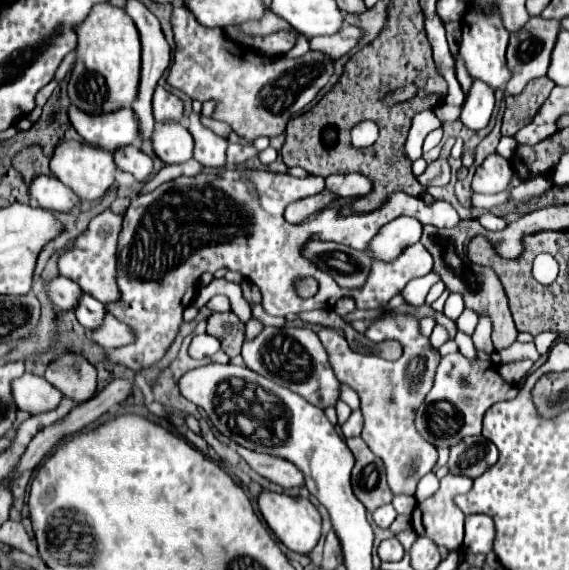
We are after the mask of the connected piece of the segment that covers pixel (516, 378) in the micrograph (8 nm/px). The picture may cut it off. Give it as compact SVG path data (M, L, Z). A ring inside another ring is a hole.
M522 359L522 361L514 361L514 363L506 363L506 365L498 365L496 371L500 373L500 377L512 385L518 385L526 375L528 371L532 369L532 361L530 359Z

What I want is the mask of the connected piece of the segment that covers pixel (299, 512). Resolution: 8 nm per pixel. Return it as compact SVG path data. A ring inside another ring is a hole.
M264 491L258 497L258 509L264 517L264 521L268 523L268 527L274 531L274 535L290 549L296 553L310 553L314 549L314 545L320 539L320 513L318 509L302 497L290 497L290 495L282 495L282 493L272 493L272 491Z

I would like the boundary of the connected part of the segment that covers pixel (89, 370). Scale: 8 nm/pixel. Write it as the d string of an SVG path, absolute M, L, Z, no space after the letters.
M64 355L46 369L46 379L58 387L66 397L84 403L96 393L96 369L86 359L76 363L76 355Z

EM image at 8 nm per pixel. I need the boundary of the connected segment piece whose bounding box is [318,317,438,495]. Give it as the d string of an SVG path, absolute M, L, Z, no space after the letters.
M384 317L382 321L376 321L376 325L372 325L372 329L366 331L366 337L372 341L384 341L384 339L396 339L402 347L404 353L398 361L386 361L380 357L368 357L368 355L360 355L356 351L352 351L344 339L344 335L336 333L336 331L320 331L320 341L324 345L324 349L328 351L330 359L340 361L340 365L332 365L334 375L338 377L338 381L350 385L358 397L360 397L360 409L364 413L364 429L362 429L362 439L364 443L372 449L374 455L378 455L384 461L386 467L386 477L388 477L388 487L392 489L394 495L414 495L418 481L432 471L432 467L438 461L438 451L436 447L432 447L432 443L428 443L414 425L414 415L416 409L420 407L420 403L424 401L424 397L428 395L428 391L432 389L434 383L434 373L438 367L438 351L430 345L428 337L422 337L418 331L418 321L414 317Z

